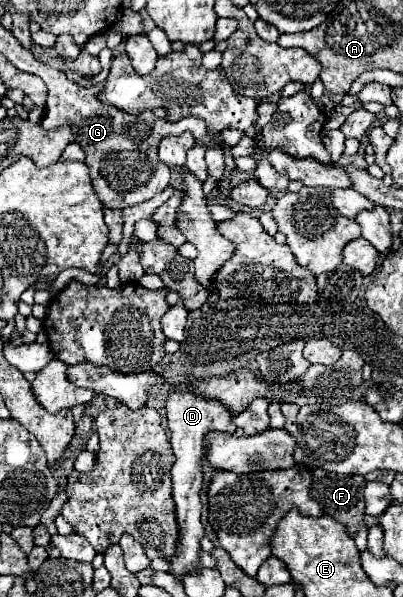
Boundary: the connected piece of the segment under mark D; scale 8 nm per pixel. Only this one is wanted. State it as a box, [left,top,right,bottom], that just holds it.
[167,390,237,580]

